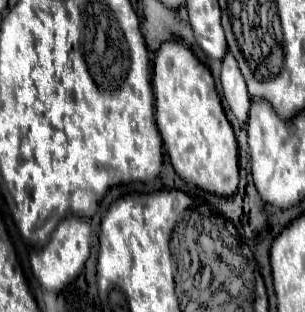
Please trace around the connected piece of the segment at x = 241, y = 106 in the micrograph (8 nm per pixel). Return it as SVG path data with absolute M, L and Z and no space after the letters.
M228 52L222 60L222 74L220 74L220 84L222 84L222 94L224 100L228 102L232 114L240 120L248 120L248 110L250 110L250 96L246 92L246 82L244 76L240 74L240 68L234 60L234 56Z

